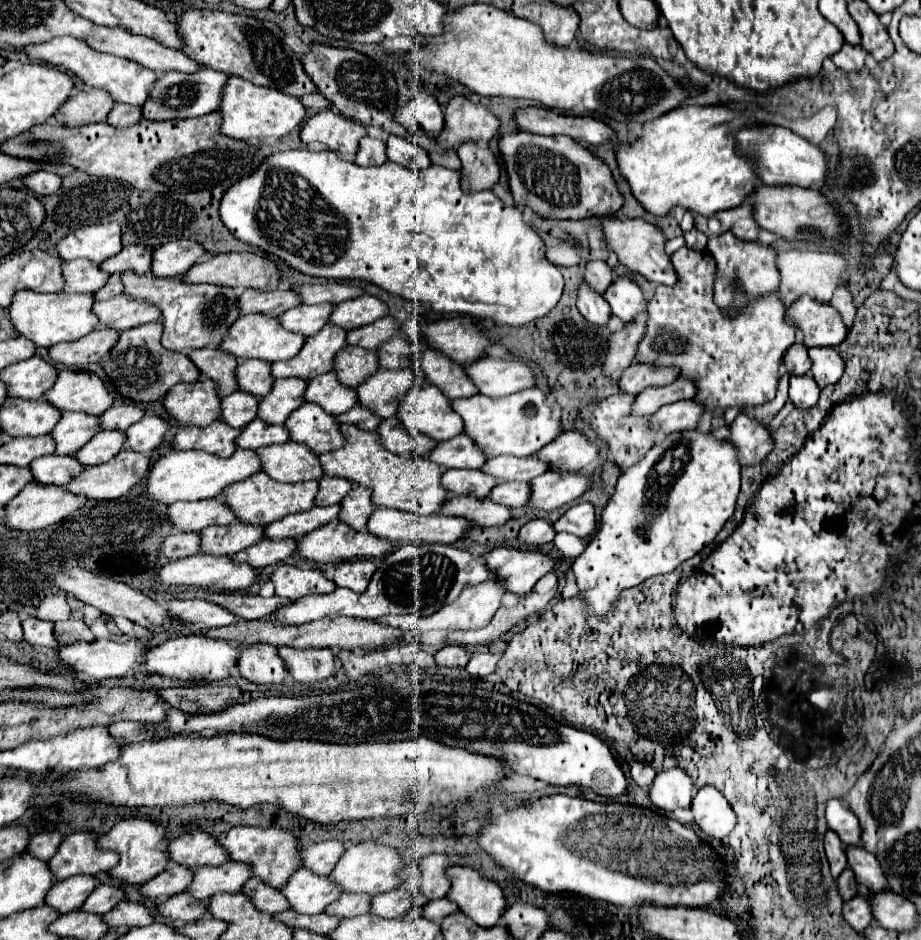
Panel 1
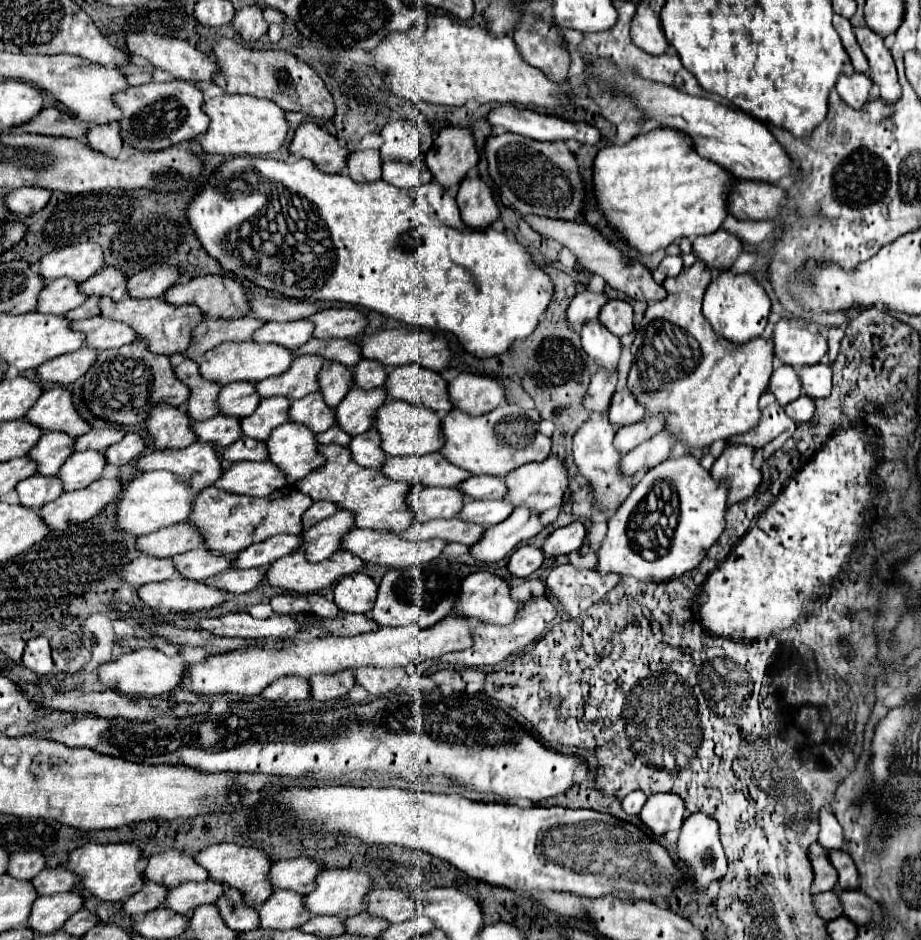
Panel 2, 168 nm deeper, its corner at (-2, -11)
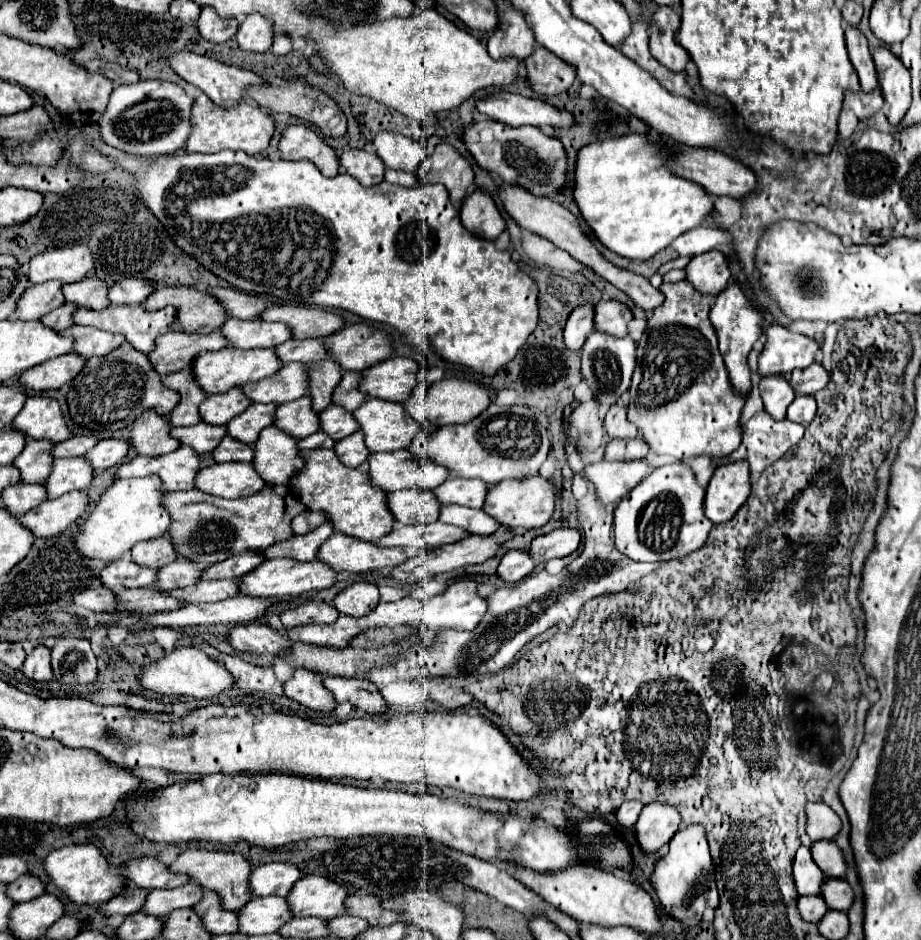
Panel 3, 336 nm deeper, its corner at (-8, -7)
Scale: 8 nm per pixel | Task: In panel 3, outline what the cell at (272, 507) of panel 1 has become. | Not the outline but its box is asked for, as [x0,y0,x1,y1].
[164,485,306,565]

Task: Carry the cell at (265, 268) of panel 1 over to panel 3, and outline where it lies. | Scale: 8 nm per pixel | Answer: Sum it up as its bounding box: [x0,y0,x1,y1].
[146,287,228,333]

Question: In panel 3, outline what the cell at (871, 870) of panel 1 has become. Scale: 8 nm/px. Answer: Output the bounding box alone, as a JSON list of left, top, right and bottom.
[812,841,846,879]

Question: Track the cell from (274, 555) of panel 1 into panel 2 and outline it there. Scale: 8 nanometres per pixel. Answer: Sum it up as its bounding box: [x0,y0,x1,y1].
[204,569,264,595]

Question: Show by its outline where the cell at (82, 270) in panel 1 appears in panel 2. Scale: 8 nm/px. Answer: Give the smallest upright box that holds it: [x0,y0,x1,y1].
[36,277,86,315]

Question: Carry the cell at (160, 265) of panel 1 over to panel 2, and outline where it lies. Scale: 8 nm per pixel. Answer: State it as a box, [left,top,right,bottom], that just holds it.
[126,267,180,299]

